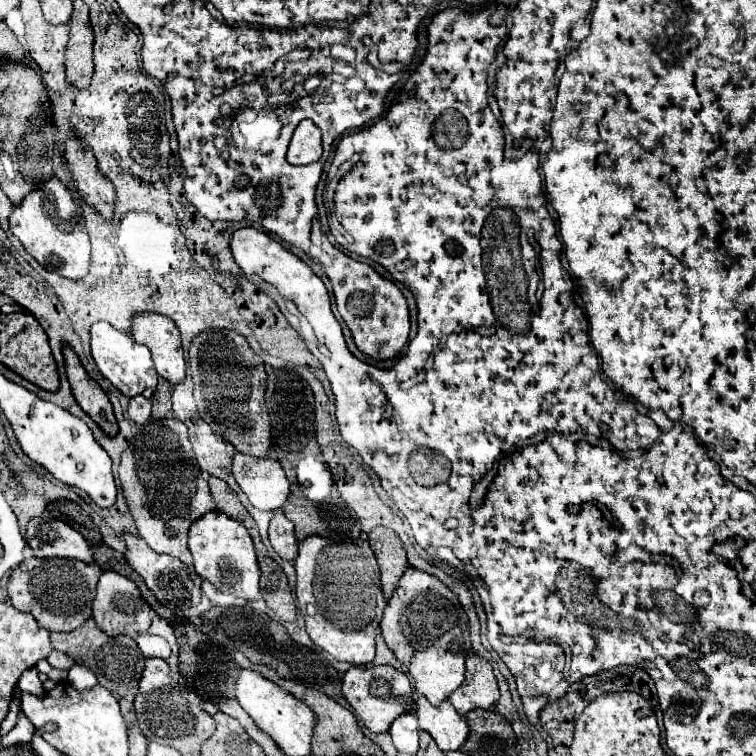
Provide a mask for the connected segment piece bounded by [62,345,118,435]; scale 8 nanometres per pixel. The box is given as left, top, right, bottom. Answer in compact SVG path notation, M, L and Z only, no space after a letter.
M62 345L64 359L66 359L66 373L78 405L104 429L104 433L114 435L118 431L116 417L112 411L112 403L104 389L86 373L84 365L80 363L76 351L70 345Z

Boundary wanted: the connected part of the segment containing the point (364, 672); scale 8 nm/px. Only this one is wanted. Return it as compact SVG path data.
M350 667L342 679L342 693L346 701L352 705L358 719L372 731L372 733L386 733L390 723L398 719L398 715L414 713L414 689L406 673L390 667Z

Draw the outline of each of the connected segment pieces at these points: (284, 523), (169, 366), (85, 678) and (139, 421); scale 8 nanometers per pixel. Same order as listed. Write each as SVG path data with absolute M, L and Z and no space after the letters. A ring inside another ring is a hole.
M276 513L274 519L270 521L270 543L274 547L274 551L286 559L292 561L298 555L298 541L294 537L294 523L290 519L284 517L284 513Z
M142 313L132 323L132 337L152 351L156 371L166 381L176 385L186 377L180 331L172 319L156 313Z
M74 665L68 673L68 681L72 683L72 687L76 689L88 689L88 687L94 687L98 681L96 681L96 675L92 671L88 671L86 667L80 667L80 665Z
M136 395L130 399L128 415L136 425L144 425L150 419L150 411L152 411L152 403L144 395Z

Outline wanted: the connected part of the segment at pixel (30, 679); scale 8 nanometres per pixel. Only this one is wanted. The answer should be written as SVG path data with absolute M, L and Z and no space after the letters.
M32 667L32 669L26 669L18 681L18 687L22 691L28 691L28 693L34 693L34 695L42 695L44 689L42 689L42 681L38 679L38 671Z

